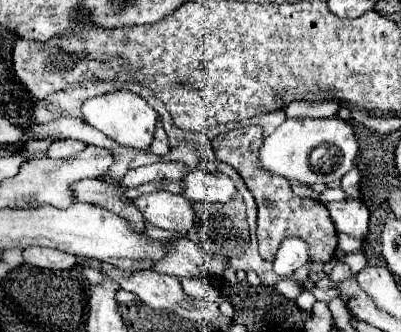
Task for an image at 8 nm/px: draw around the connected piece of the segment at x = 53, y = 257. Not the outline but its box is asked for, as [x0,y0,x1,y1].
[23,246,77,270]

